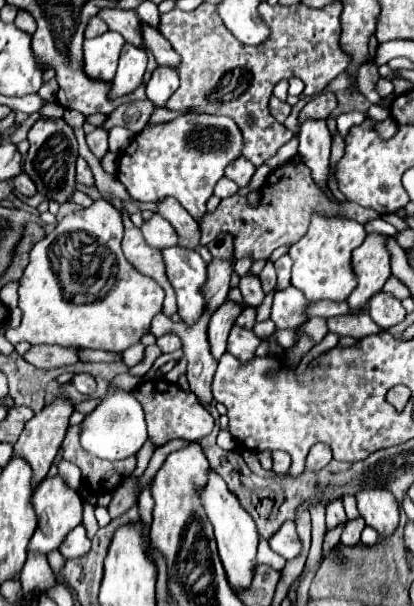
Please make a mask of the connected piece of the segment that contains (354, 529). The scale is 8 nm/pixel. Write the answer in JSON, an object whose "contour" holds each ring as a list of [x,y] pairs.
{"contour":[[[363,516],[355,518],[355,520],[349,520],[343,534],[341,534],[341,544],[345,546],[355,546],[359,542],[359,536],[361,536],[361,530],[365,528],[365,520]]]}

